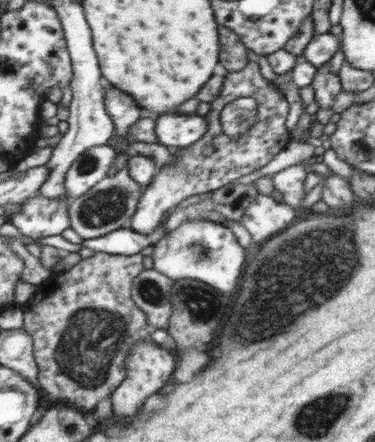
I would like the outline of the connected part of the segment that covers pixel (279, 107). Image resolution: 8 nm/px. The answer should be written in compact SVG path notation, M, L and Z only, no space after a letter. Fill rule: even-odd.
M248 61L240 71L224 73L224 81L220 87L220 95L210 101L210 109L206 113L206 119L210 119L209 129L198 142L192 146L175 151L176 161L172 166L161 168L152 181L144 188L136 209L130 218L129 228L140 235L148 235L157 229L161 223L164 211L173 209L182 199L190 195L213 192L227 183L233 182L248 175L256 169L260 169L272 159L274 154L290 143L290 127L286 127L286 119L290 119L290 99L286 94L282 95L282 89L274 85L273 81L262 75L262 67L258 62ZM236 98L252 98L257 107L256 123L250 127L248 133L238 139L230 139L221 127L220 113L228 102Z

